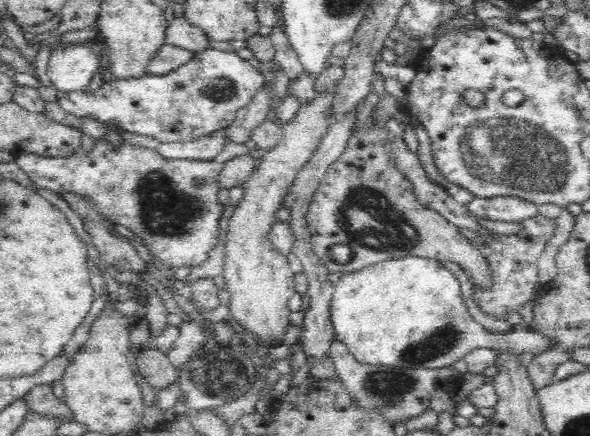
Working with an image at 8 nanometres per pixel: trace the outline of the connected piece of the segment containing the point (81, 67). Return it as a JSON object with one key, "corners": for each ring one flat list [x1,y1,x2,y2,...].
{"corners":[[90,42,90,48,86,43,51,52,46,74,59,92,84,90,98,70,100,53,96,42]]}

